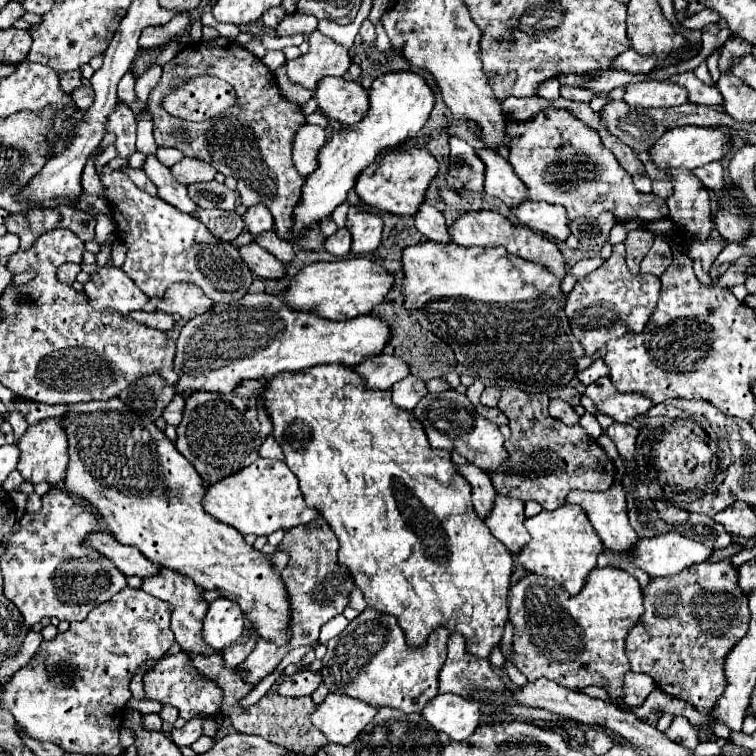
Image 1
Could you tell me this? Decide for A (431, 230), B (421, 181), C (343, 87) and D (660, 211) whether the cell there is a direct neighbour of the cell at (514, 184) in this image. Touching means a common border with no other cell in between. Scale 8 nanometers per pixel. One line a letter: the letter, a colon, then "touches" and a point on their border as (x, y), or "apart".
A: apart
B: apart
C: apart
D: touches (518, 176)

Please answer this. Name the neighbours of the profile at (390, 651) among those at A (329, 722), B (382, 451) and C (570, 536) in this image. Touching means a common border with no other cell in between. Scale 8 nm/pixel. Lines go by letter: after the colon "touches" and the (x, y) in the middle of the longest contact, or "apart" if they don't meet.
A: touches (354, 698)
B: touches (403, 630)
C: apart

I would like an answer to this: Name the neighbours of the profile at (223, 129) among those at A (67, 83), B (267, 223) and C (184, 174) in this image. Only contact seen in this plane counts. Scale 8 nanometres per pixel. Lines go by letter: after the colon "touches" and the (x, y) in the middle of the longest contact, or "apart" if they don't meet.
A: apart
B: touches (268, 209)
C: touches (202, 160)

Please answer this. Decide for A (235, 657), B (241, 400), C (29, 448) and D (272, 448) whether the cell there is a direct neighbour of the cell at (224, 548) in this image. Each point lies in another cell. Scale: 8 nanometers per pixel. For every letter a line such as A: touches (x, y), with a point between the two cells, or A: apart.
A: touches (254, 629)
B: touches (189, 462)
C: touches (66, 441)
D: apart

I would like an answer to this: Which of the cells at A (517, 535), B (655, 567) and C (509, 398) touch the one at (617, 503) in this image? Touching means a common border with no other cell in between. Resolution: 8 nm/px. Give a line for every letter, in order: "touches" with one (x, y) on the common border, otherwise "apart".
A: apart
B: touches (628, 549)
C: touches (587, 490)

